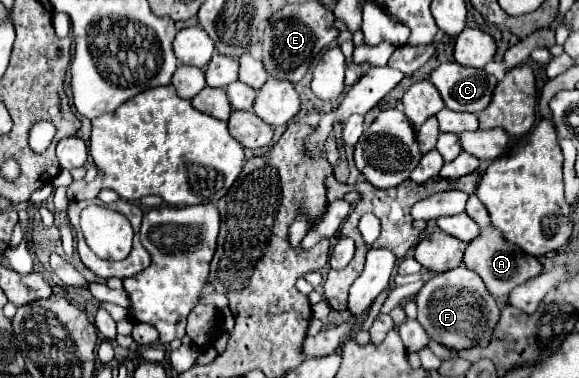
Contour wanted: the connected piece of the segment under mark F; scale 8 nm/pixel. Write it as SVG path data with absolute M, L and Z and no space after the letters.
M458 266L450 272L436 274L432 280L424 284L424 288L416 294L418 304L418 322L438 344L464 350L472 346L488 346L494 328L500 320L500 308L494 296L486 290L482 278L478 278L470 268Z

